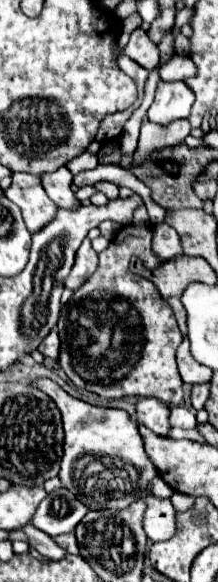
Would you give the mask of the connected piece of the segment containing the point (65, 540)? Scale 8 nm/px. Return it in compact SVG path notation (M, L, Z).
M66 533L66 535L58 535L54 537L54 541L66 551L66 553L72 553L72 555L78 555L78 543L76 543L76 537L74 533Z

